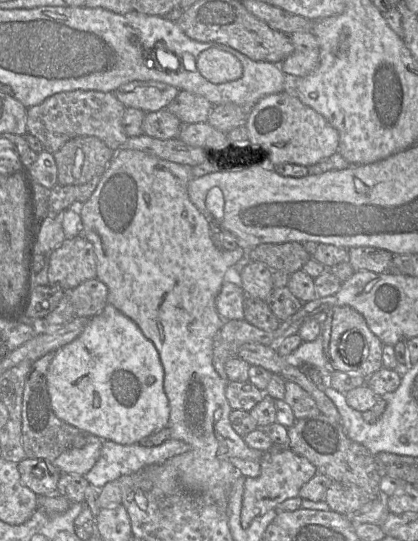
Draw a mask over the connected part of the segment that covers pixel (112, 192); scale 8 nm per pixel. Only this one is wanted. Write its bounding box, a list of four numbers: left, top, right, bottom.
[78,149,311,512]

